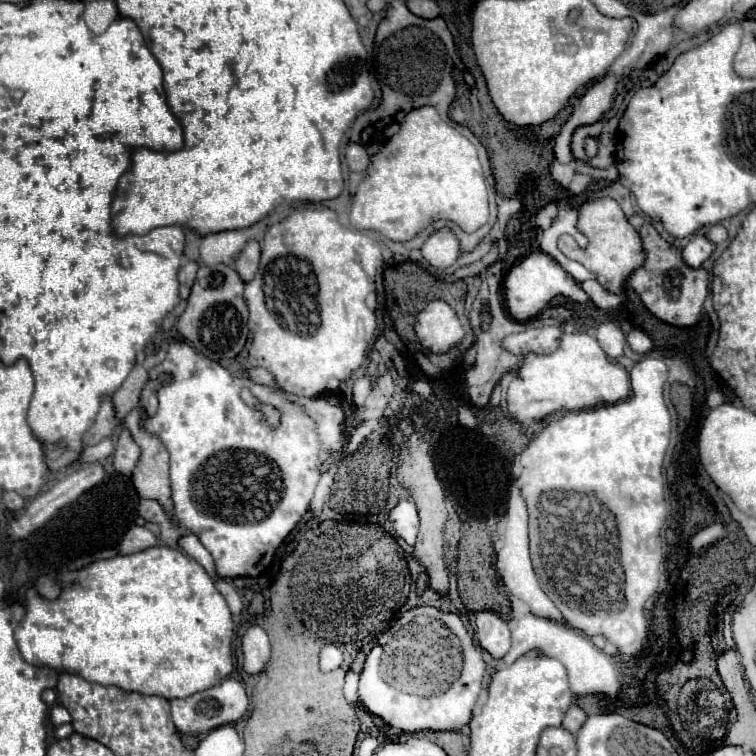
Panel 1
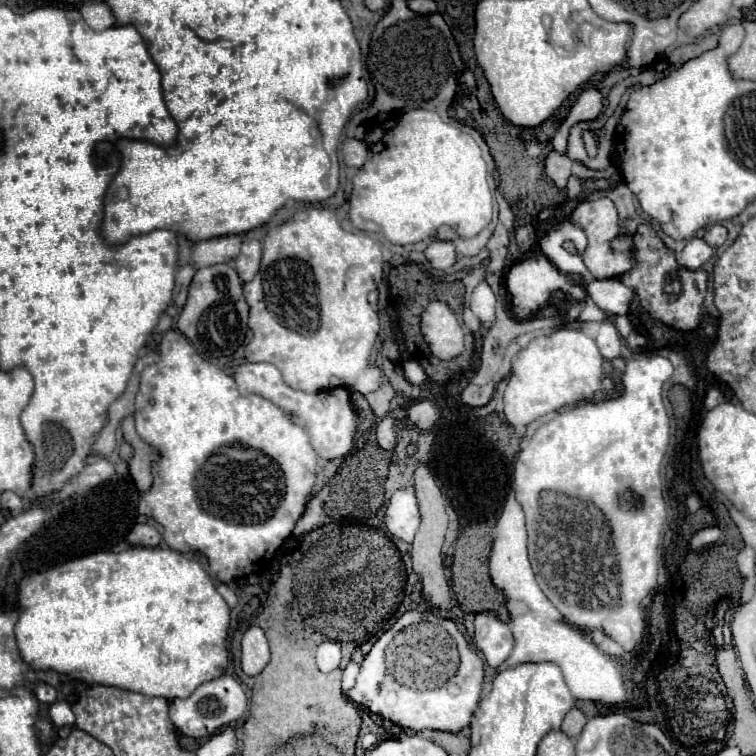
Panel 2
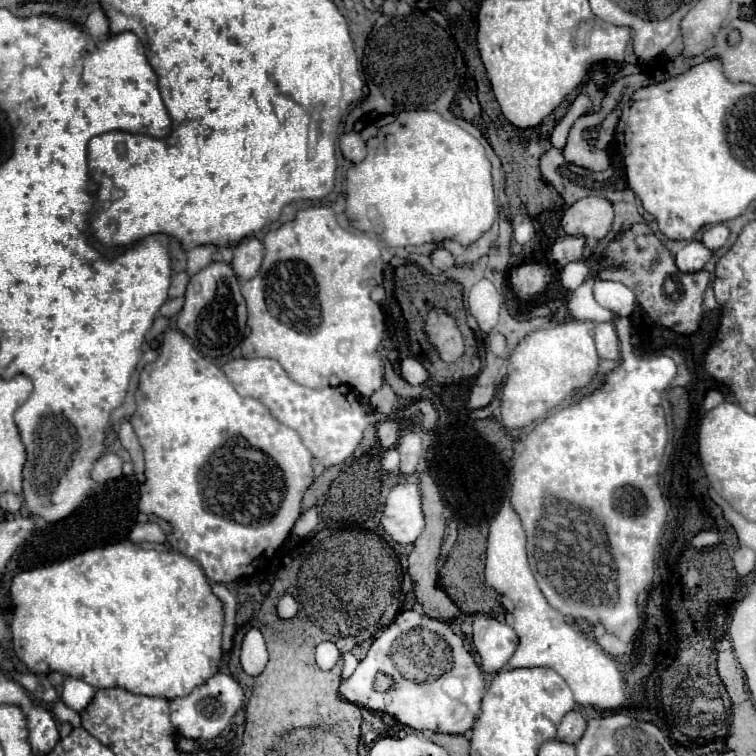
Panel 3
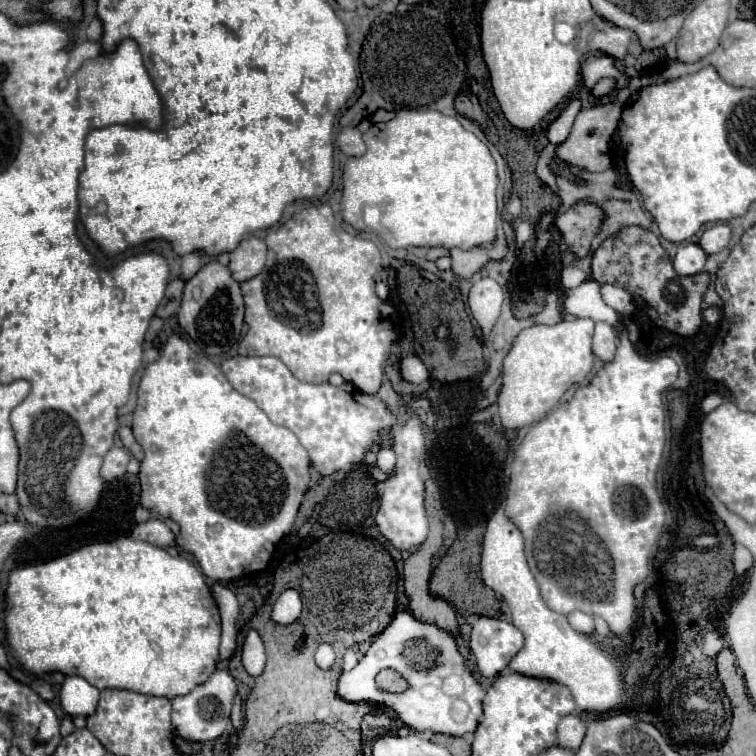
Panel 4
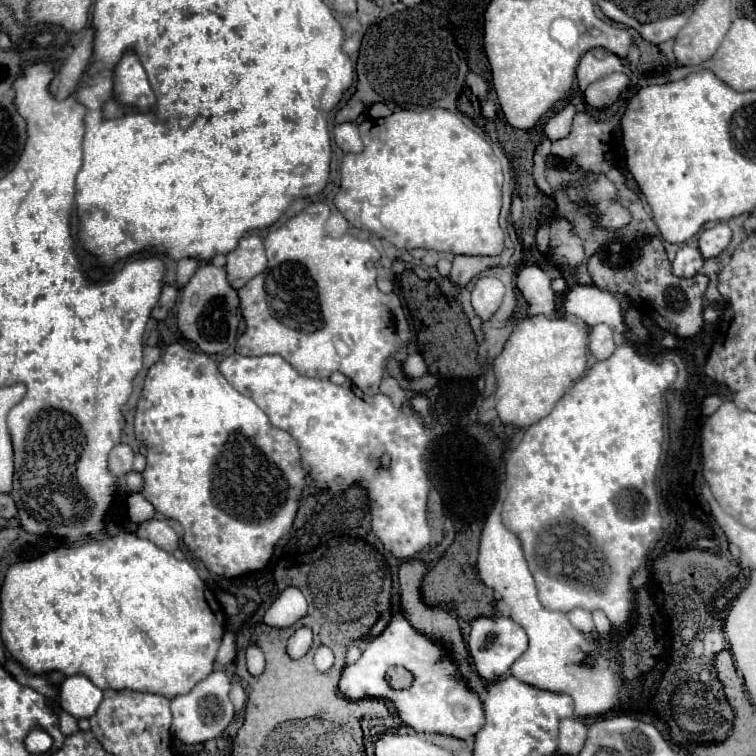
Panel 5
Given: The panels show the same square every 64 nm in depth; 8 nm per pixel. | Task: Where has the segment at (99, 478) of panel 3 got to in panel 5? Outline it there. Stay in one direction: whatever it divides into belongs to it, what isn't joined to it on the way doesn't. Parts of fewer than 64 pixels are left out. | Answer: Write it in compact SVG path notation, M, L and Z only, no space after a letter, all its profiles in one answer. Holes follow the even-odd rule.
M118 444L112 452L110 452L110 472L116 476L124 476L126 472L132 470L132 462L134 462L134 450L128 444Z

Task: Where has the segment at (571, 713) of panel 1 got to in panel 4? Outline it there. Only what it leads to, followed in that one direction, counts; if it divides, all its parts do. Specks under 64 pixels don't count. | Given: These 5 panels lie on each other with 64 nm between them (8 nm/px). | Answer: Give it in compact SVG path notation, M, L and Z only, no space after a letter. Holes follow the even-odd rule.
M574 714L564 716L558 724L558 746L576 752L576 748L580 748L584 740L584 732L586 732L586 724L582 718Z

